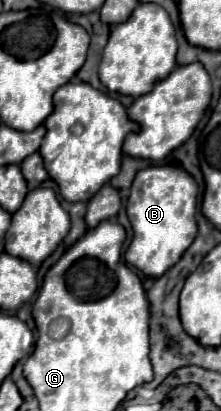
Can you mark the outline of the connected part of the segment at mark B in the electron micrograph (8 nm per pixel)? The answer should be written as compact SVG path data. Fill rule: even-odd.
M154 165L138 171L126 207L134 237L124 253L124 259L148 277L162 277L170 267L174 267L198 233L194 219L196 195L198 187L192 175L188 175L182 167Z

